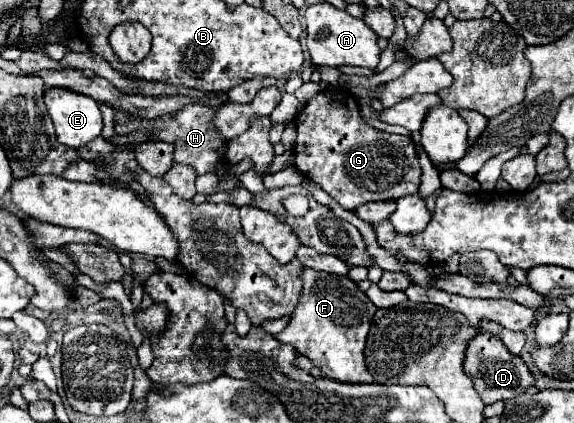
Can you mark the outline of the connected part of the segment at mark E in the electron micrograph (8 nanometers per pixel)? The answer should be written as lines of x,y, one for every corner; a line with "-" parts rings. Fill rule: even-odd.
63,88
45,90
45,106
55,124
57,140
71,148
81,148
103,130
103,116
93,98

